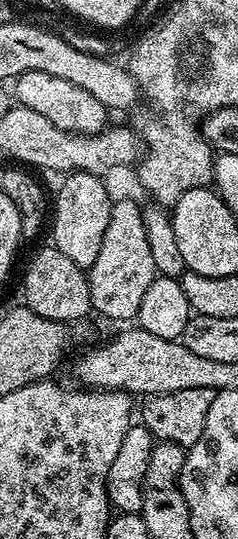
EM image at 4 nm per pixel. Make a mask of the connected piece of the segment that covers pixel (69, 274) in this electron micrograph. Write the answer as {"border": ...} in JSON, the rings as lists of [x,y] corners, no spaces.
{"border":[[[46,246],[28,261],[23,271],[22,302],[41,317],[58,323],[74,324],[73,321],[92,314],[88,272],[73,265],[73,261],[69,261],[69,257],[65,257],[65,253],[61,253],[55,246]]]}

